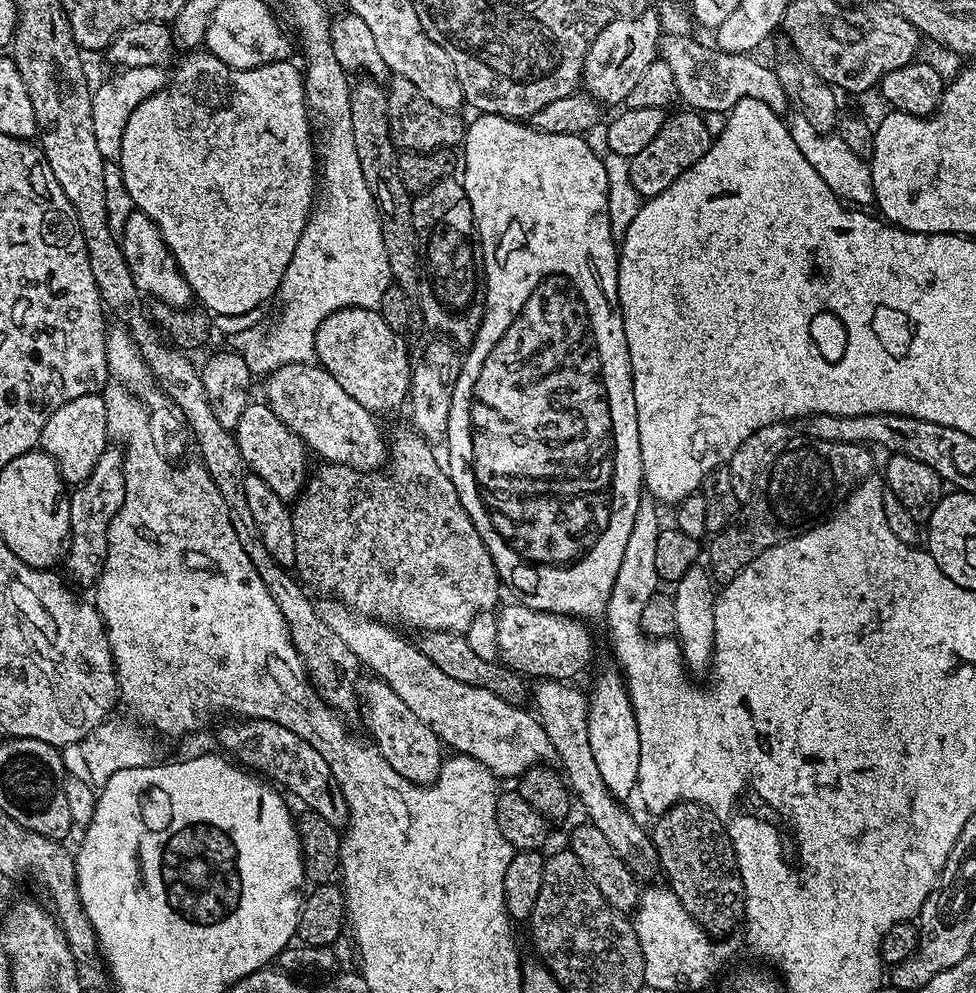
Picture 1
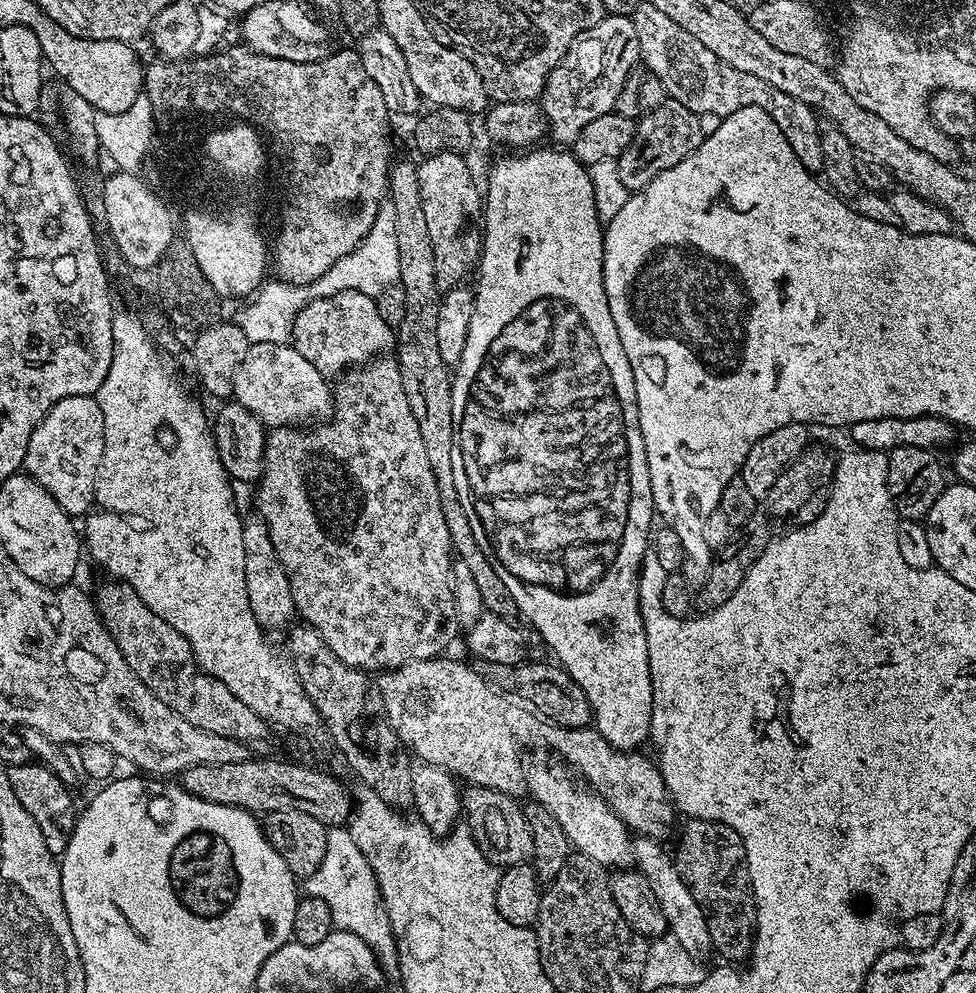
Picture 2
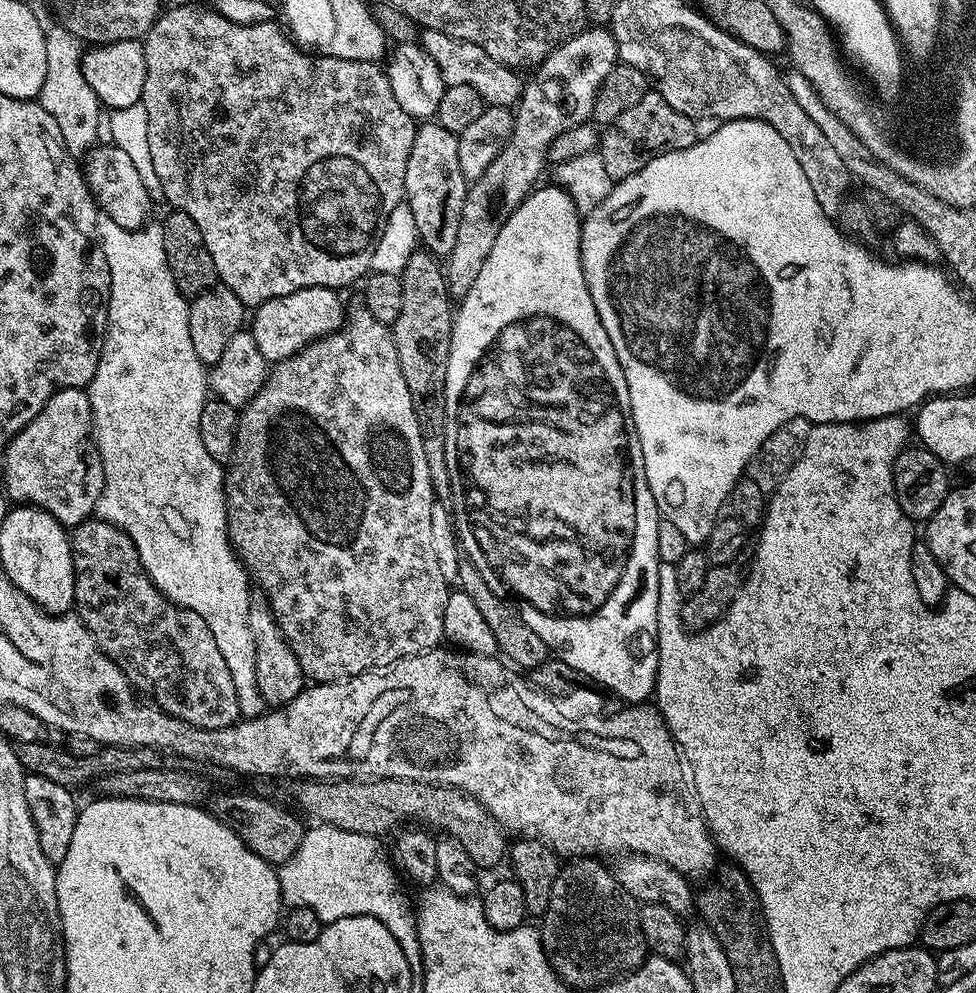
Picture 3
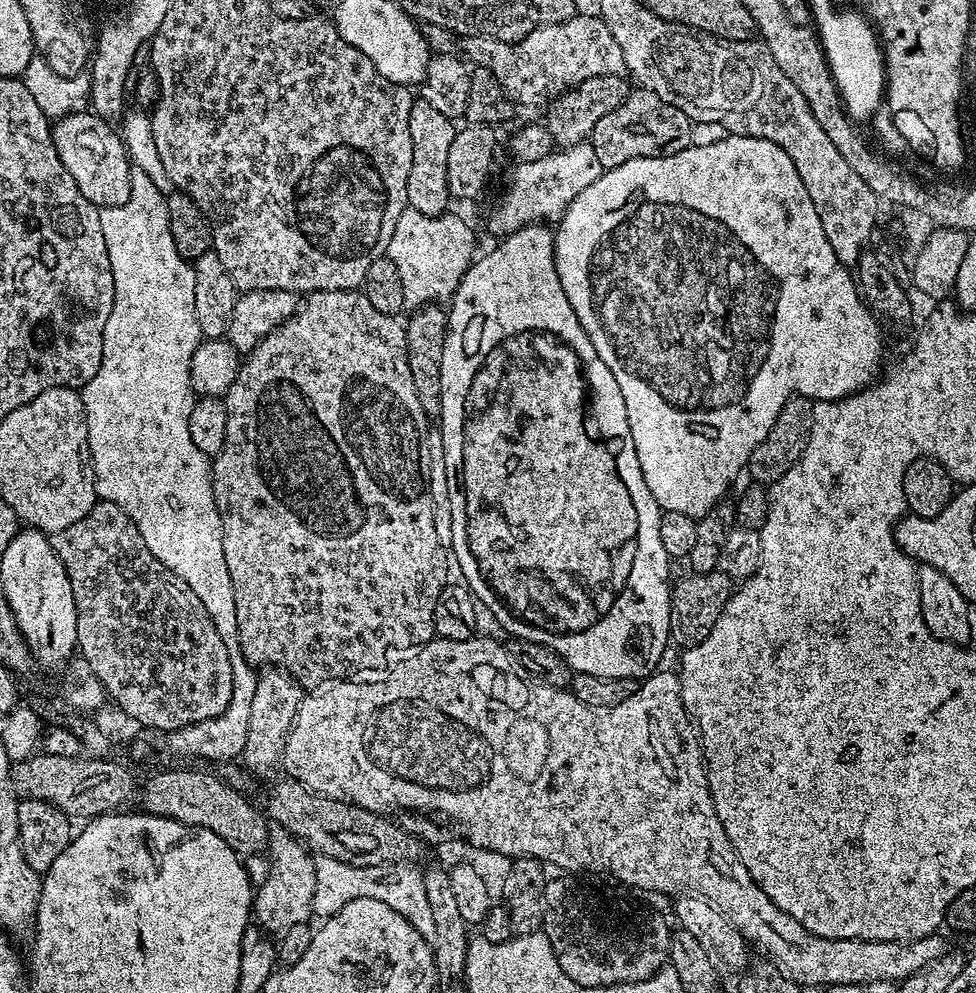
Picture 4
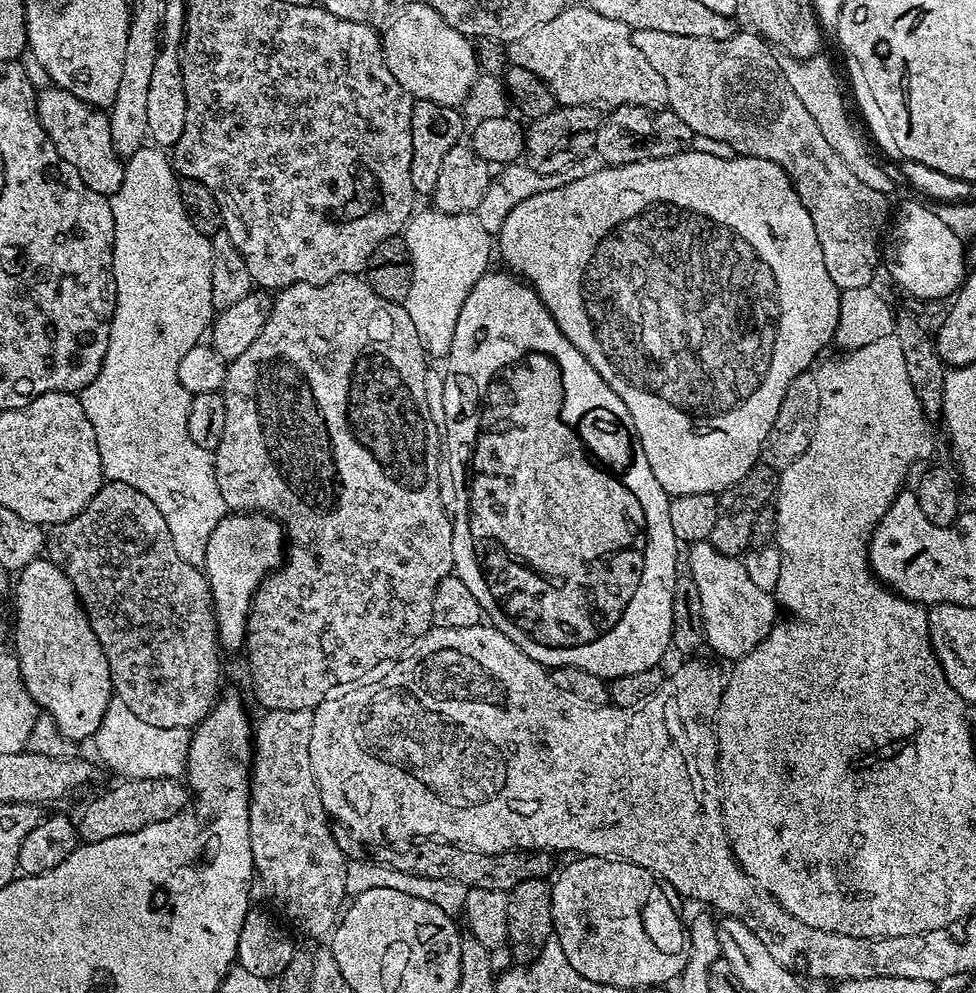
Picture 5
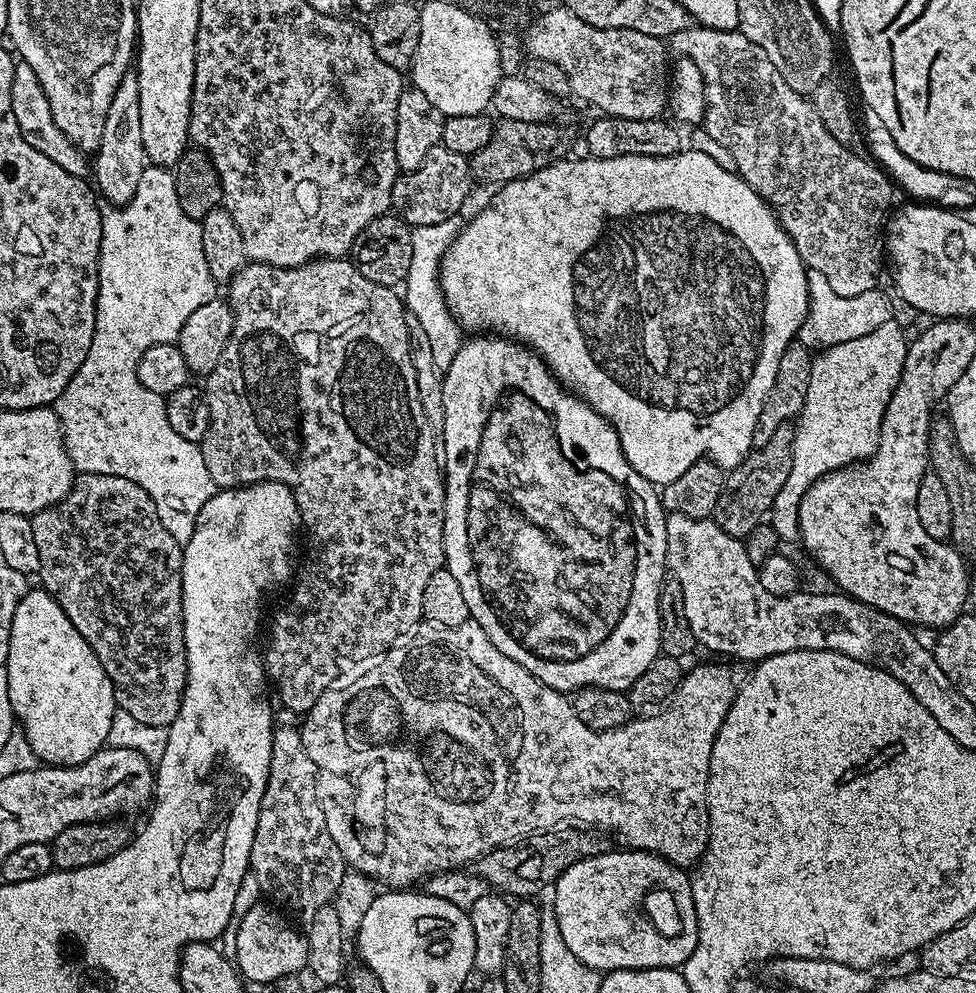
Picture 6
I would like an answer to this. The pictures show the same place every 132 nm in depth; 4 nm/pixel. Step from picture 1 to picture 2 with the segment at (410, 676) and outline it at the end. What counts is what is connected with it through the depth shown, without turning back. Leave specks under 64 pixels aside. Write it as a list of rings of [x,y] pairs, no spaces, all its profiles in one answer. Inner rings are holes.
[[[555,763],[536,764],[527,769],[526,784],[529,789],[532,787],[531,799],[546,806],[546,810],[558,818],[558,826],[562,826],[575,851],[586,854],[586,858],[594,858],[605,870],[627,869],[633,863],[628,826],[616,817],[616,810],[608,801],[581,783],[563,763]]]

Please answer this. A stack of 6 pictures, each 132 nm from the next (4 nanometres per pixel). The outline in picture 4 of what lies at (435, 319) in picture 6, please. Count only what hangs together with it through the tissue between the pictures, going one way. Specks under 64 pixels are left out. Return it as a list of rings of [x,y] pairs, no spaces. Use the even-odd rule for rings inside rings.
[[[410,207],[402,210],[402,218],[398,218],[398,226],[394,226],[394,238],[390,238],[386,255],[392,259],[394,266],[398,266],[398,278],[402,278],[405,309],[415,310],[426,304],[451,301],[466,270],[477,255],[476,236],[472,233],[471,226],[462,217],[452,215],[427,216]]]

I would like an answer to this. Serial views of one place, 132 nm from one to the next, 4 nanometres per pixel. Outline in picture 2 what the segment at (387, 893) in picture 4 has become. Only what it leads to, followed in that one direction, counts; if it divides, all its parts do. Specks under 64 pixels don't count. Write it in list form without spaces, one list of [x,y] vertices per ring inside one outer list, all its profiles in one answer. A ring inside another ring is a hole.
[[[336,826],[329,831],[322,864],[314,870],[314,874],[306,877],[302,888],[307,895],[322,898],[322,902],[330,906],[333,929],[358,934],[363,939],[372,941],[386,962],[396,960],[396,941],[392,939],[392,928],[388,924],[380,888],[354,838],[343,827]]]

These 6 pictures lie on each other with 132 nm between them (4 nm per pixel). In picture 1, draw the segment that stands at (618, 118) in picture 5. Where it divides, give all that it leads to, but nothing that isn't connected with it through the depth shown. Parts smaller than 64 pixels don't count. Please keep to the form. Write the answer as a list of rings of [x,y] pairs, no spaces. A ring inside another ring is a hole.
[[[695,110],[683,111],[673,111],[665,119],[658,134],[654,134],[654,139],[629,159],[630,182],[634,182],[634,190],[638,190],[642,198],[662,194],[662,190],[669,188],[686,169],[694,166],[694,162],[698,162],[698,158],[702,158],[712,145],[713,138],[707,133],[701,113]]]

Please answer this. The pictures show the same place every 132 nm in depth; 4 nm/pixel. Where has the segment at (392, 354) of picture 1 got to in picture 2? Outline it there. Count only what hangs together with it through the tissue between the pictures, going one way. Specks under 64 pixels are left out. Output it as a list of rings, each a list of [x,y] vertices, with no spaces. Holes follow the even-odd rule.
[[[341,290],[338,294],[310,301],[298,313],[292,323],[290,343],[298,350],[298,354],[302,354],[302,358],[306,358],[306,362],[313,364],[326,378],[332,378],[353,366],[367,364],[369,360],[387,353],[394,344],[394,329],[382,322],[373,297],[358,290]]]

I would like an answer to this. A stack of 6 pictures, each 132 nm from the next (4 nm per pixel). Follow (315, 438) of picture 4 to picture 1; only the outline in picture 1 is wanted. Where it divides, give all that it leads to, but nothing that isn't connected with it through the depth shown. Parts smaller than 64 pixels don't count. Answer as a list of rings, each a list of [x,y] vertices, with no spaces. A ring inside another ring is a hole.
[[[405,426],[390,436],[390,459],[386,464],[389,472],[384,472],[385,470],[359,472],[357,468],[348,468],[344,464],[321,463],[319,465],[321,468],[316,473],[313,471],[307,477],[300,495],[291,505],[294,542],[296,543],[294,568],[301,581],[307,582],[309,580],[310,583],[317,584],[324,591],[324,594],[335,598],[345,608],[351,608],[352,611],[368,617],[369,620],[378,620],[380,623],[387,624],[397,630],[413,628],[416,634],[426,632],[464,634],[467,633],[470,622],[474,622],[477,614],[493,611],[501,603],[502,581],[499,574],[496,573],[496,567],[490,558],[488,548],[482,542],[474,522],[470,522],[470,514],[466,514],[466,510],[458,498],[458,490],[454,490],[454,485],[449,484],[451,478],[442,467],[441,461],[440,464],[436,461],[436,456],[432,452],[435,452],[433,445],[420,437],[411,427]]]

